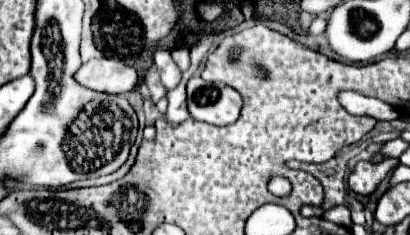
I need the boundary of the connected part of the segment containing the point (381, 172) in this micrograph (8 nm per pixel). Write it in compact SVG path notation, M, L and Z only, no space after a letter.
M383 159L379 163L359 161L349 175L349 185L359 195L369 195L375 191L381 179L385 179L391 171L391 159Z

